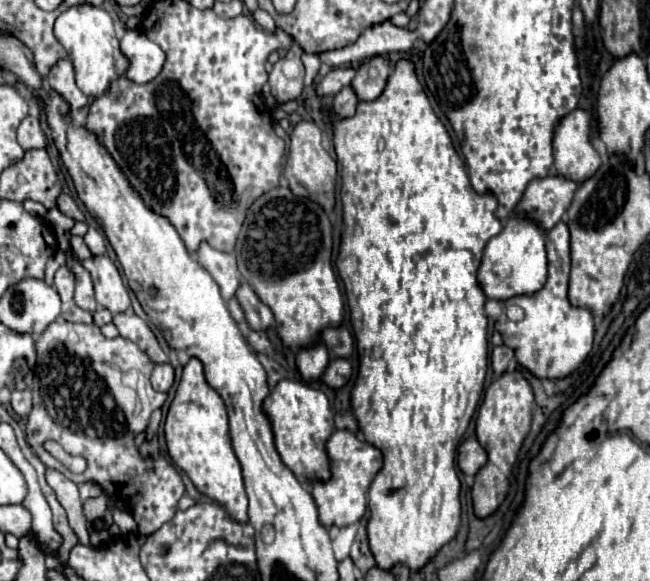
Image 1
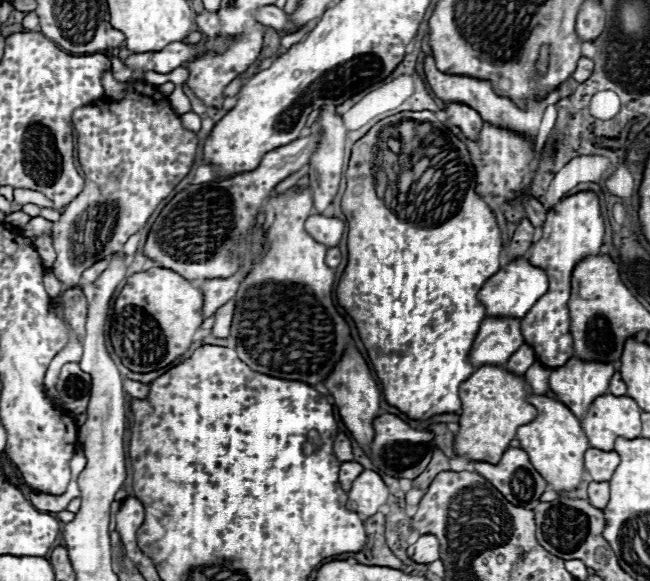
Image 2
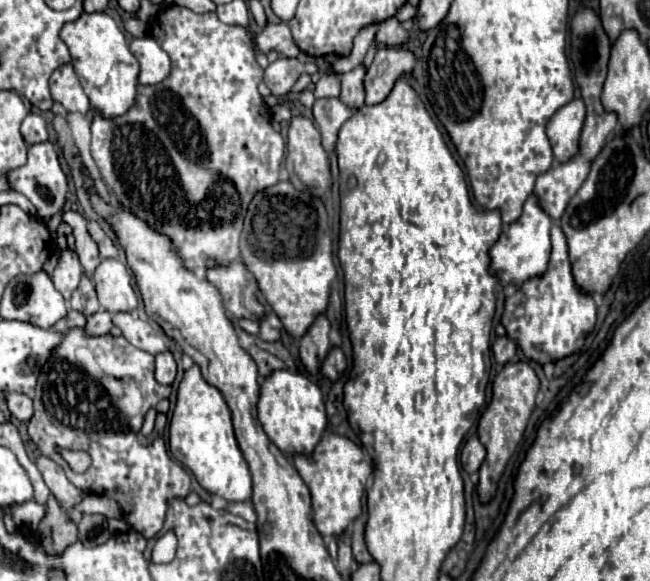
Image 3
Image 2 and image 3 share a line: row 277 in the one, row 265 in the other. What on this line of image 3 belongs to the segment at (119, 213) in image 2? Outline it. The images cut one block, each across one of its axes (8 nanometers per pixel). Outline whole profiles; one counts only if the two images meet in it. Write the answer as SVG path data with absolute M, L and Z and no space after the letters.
M74 248L60 250L58 264L52 272L52 282L54 282L56 290L64 296L66 302L70 300L72 292L78 288L80 278L82 278L82 264L80 264L76 250Z

